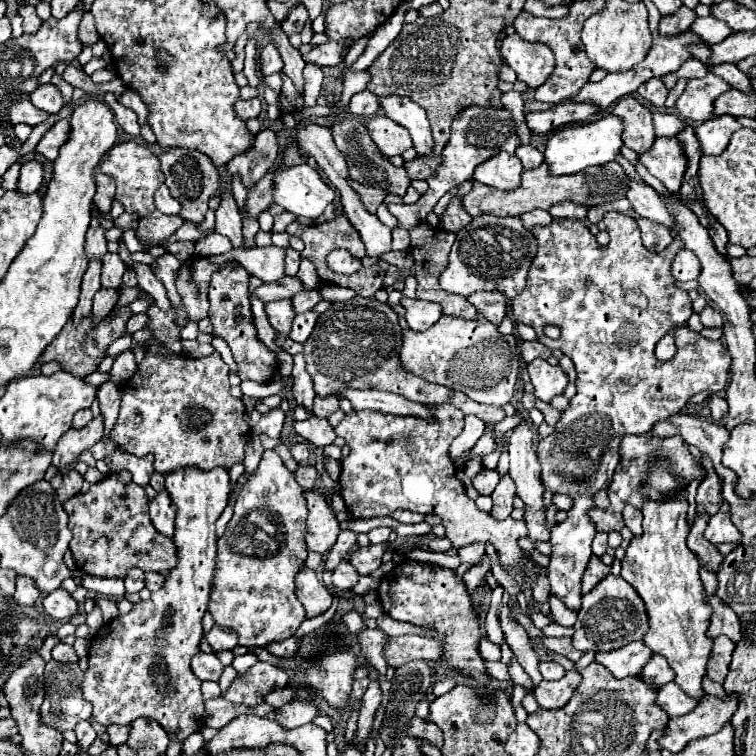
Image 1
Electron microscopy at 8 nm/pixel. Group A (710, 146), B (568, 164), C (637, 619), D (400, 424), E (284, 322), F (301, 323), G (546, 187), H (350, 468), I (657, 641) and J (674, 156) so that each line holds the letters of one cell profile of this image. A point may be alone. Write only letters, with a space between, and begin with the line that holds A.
A
B
C
D H
E
F
G
I
J

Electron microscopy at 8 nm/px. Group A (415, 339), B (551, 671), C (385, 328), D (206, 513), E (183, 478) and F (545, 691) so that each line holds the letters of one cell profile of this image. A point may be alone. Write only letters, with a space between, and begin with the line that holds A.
A
B
C
D E
F

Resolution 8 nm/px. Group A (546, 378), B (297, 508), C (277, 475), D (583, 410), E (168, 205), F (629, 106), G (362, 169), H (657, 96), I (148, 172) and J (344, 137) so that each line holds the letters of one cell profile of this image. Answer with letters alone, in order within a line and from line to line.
A
B C
D
E
F
G J
H
I

